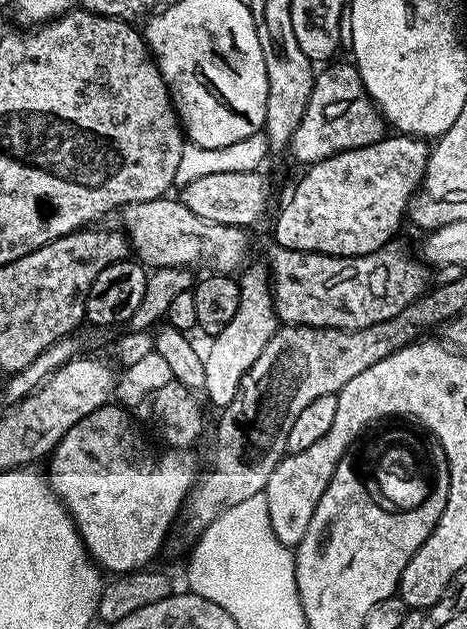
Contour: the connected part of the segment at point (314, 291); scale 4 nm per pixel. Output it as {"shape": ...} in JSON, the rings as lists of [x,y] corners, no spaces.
{"shape":[[[384,247],[360,257],[331,257],[327,253],[298,253],[292,249],[272,248],[269,272],[273,278],[275,314],[280,322],[312,325],[318,329],[364,329],[400,316],[407,305],[423,296],[428,288],[429,273],[427,277],[428,266],[422,260],[414,261],[409,254],[391,248]]]}

